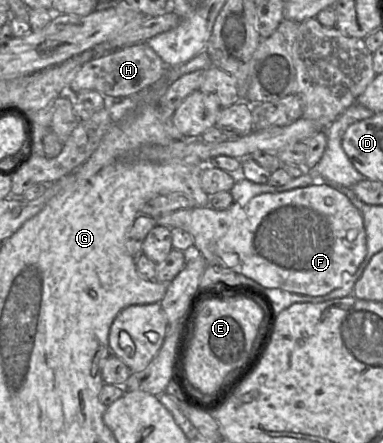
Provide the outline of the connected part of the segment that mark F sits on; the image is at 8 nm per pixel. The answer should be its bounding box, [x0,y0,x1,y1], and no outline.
[155,184,367,296]

